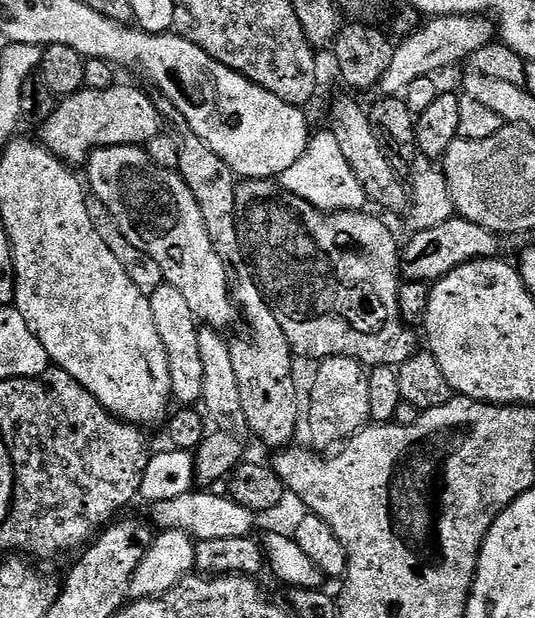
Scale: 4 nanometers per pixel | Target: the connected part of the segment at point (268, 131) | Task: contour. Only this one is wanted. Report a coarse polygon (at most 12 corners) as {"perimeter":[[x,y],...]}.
{"perimeter":[[253,82],[211,153],[244,180],[308,147],[305,111]]}

